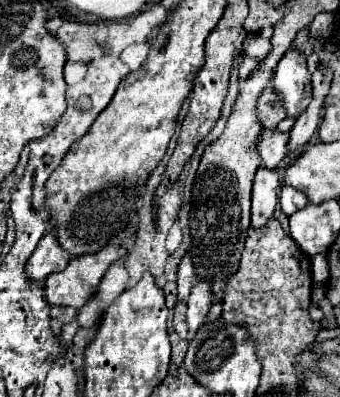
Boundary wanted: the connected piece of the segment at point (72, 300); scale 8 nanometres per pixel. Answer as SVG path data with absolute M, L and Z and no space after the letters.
M108 245L96 253L86 253L86 255L78 255L78 257L72 257L68 267L60 273L52 273L48 275L46 279L46 287L44 287L44 295L46 295L46 301L50 305L60 305L60 307L76 307L76 309L82 309L82 305L88 303L88 299L96 293L98 285L100 285L100 279L104 277L106 269L110 267L112 261L116 259L122 259L126 255L126 249L122 245Z

